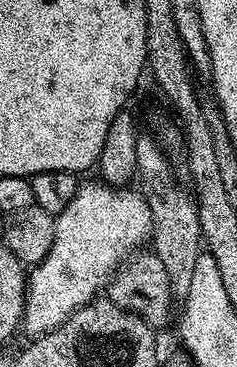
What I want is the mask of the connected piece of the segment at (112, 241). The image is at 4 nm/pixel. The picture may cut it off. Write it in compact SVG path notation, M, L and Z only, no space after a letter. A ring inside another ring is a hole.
M101 180L79 185L76 196L54 219L54 239L48 256L38 266L29 271L26 284L26 307L22 313L21 329L27 330L30 336L52 332L72 312L81 306L87 306L103 293L113 273L120 263L139 249L142 241L150 238L150 209L145 198L134 188L115 188Z

